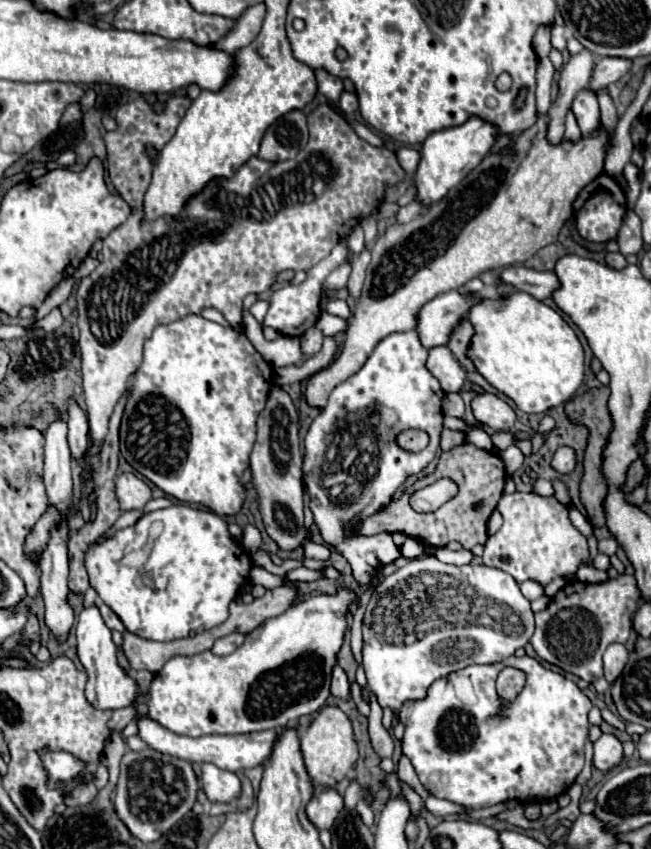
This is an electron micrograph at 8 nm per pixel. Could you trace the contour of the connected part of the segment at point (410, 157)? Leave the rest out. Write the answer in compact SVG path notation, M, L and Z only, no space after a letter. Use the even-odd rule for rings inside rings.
M402 147L402 149L398 149L396 155L398 155L402 169L408 173L408 177L414 177L414 173L418 169L418 161L420 161L420 151L416 151L412 147Z

